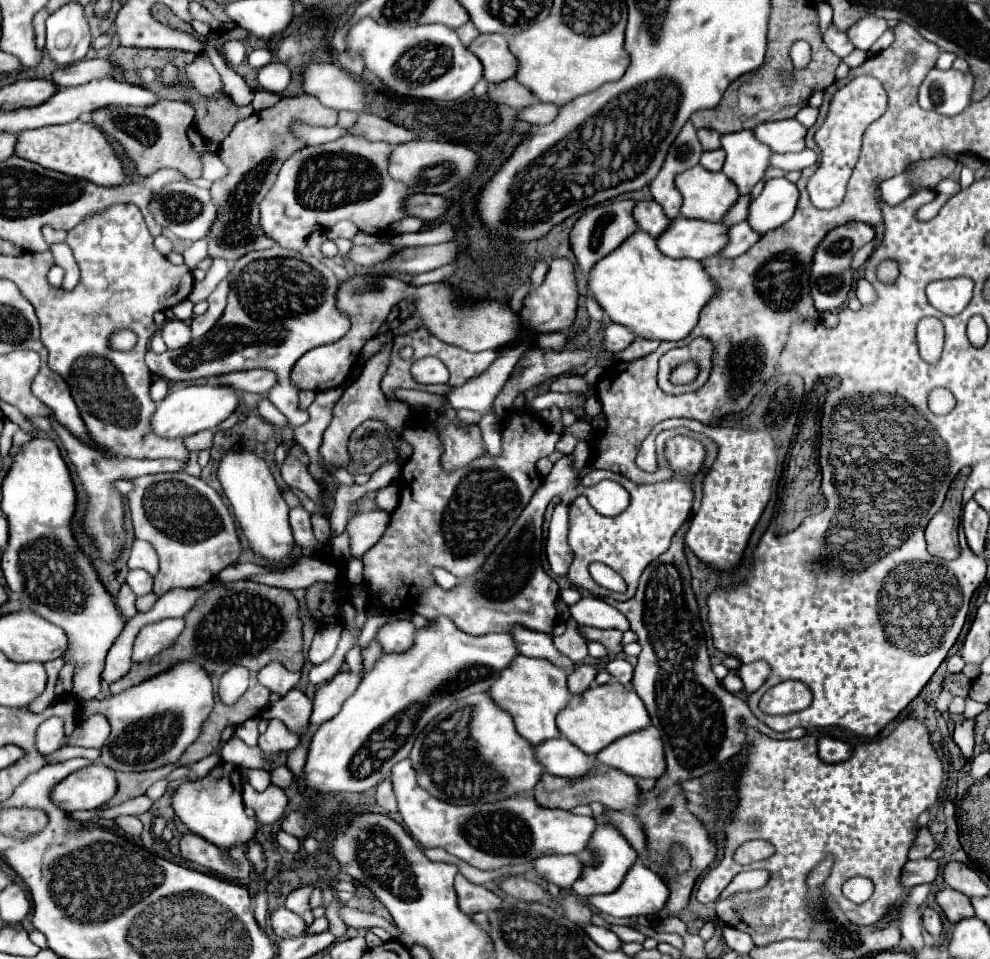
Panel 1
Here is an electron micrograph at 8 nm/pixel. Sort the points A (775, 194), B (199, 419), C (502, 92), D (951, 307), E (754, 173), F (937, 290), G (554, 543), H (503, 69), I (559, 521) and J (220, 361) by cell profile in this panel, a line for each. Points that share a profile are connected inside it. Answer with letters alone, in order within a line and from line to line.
A
B
C
D F
E
G I
H
J

